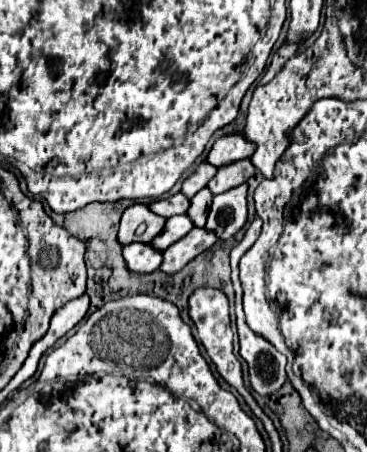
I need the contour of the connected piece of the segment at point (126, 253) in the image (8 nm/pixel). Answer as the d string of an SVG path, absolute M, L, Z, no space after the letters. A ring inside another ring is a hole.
M127 245L123 247L123 259L131 273L153 273L161 265L161 251L155 251L151 245Z

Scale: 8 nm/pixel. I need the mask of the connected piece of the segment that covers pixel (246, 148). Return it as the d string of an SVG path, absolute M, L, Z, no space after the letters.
M225 135L217 139L207 155L207 161L213 167L223 167L241 159L249 159L253 155L253 145L245 141L245 137L239 135Z

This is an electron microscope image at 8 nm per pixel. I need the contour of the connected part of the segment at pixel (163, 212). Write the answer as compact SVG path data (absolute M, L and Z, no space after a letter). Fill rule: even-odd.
M177 193L173 197L165 197L165 199L157 199L149 205L149 209L165 219L173 217L173 215L183 215L187 213L187 207L189 207L189 199L183 195L183 193Z

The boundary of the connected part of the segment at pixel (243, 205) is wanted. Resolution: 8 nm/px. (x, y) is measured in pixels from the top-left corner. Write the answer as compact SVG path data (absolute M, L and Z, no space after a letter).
M247 185L215 195L207 215L207 231L213 231L217 239L231 239L247 221Z

